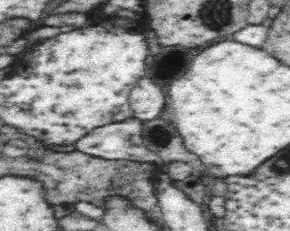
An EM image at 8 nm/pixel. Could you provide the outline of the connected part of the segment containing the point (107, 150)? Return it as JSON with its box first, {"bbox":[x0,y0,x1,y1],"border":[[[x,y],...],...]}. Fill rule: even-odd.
{"bbox":[76,117,160,164],"border":[[[134,117],[121,122],[108,123],[93,129],[86,137],[76,141],[76,150],[102,160],[128,160],[160,164],[160,158],[148,149],[143,140],[143,121]]]}

